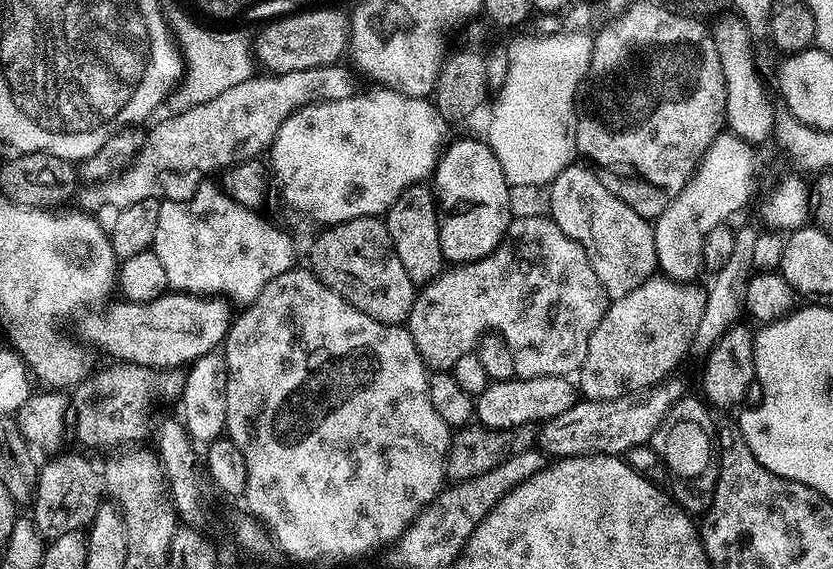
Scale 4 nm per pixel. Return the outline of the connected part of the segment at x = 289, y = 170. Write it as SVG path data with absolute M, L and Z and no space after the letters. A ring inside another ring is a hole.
M383 86L371 90L373 92L361 91L338 102L300 108L282 122L272 143L270 168L275 183L284 187L286 199L301 204L305 214L313 216L320 226L341 224L363 216L383 217L407 188L427 181L435 173L442 145L449 139L449 121L438 114L431 99L407 96Z

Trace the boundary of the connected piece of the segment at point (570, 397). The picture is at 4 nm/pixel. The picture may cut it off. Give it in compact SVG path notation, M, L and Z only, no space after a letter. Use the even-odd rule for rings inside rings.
M535 376L534 378L513 378L489 382L486 390L475 397L475 419L485 428L503 430L517 428L523 424L539 425L558 414L570 410L578 399L578 388L567 376Z

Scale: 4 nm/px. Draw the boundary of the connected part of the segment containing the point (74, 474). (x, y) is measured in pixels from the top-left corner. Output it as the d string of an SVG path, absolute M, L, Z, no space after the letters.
M53 455L49 459L52 461L39 469L36 478L36 499L30 505L30 515L45 538L87 529L106 492L101 473L86 457L64 455Z

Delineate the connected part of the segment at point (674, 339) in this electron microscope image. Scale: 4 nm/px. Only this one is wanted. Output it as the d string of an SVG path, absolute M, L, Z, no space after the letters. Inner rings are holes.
M656 274L642 282L638 290L630 290L630 294L611 301L602 322L590 334L584 366L578 373L583 399L613 400L669 379L680 359L691 353L694 333L702 323L708 294L698 285Z

